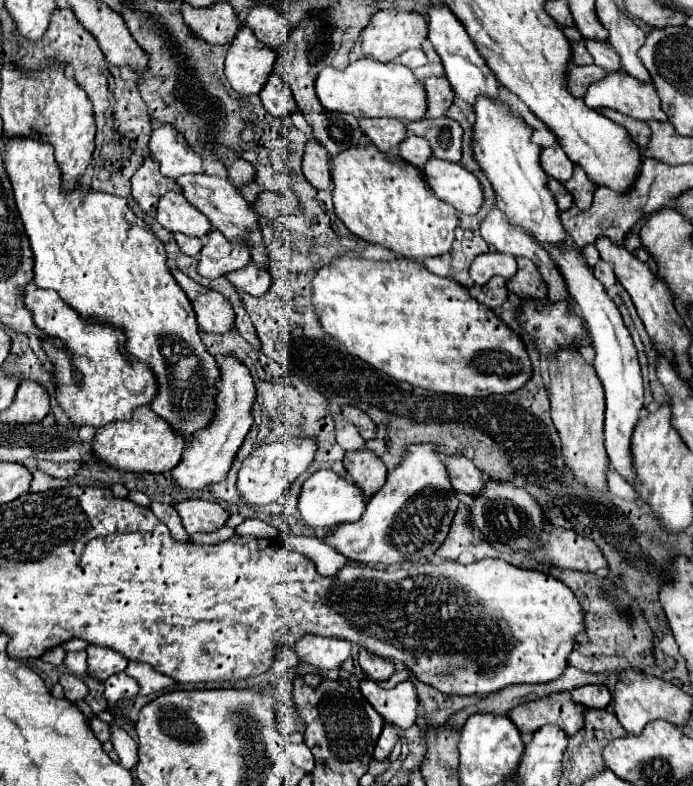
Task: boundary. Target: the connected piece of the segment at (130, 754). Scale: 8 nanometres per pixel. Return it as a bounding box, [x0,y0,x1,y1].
[110,724,138,768]

